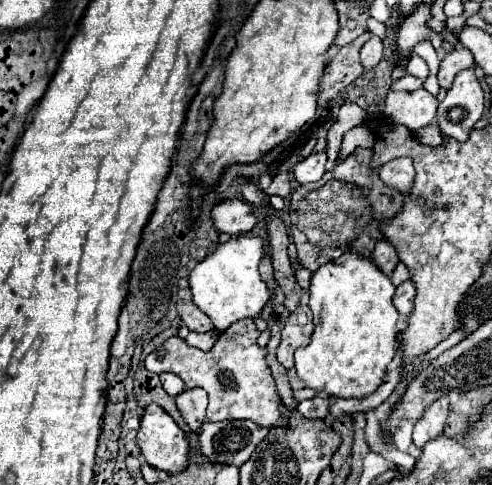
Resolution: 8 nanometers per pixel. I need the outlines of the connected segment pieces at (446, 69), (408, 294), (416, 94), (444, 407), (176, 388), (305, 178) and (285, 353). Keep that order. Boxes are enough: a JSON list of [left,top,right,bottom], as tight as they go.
[[438,47,474,89],[394,281,416,317],[384,89,438,131],[414,397,450,447],[160,373,184,395],[294,153,326,183],[276,305,312,367]]

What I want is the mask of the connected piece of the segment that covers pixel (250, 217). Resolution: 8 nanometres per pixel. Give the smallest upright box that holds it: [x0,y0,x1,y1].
[210,199,256,235]

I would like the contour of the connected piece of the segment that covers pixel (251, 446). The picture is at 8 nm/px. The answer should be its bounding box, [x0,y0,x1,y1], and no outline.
[200,421,266,467]

